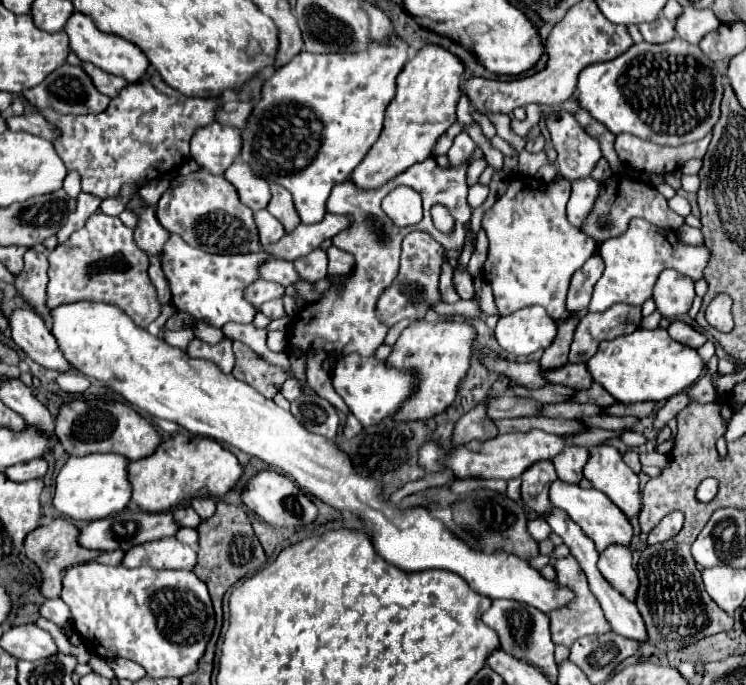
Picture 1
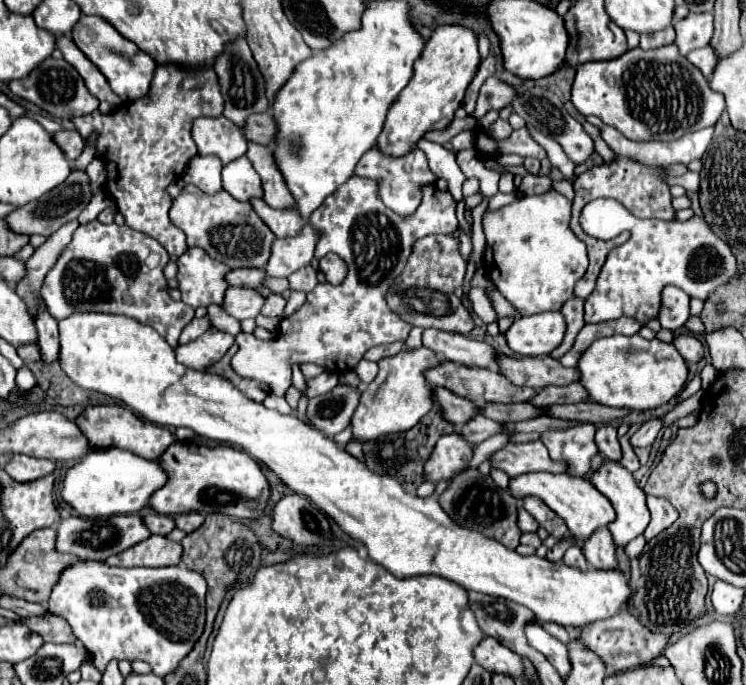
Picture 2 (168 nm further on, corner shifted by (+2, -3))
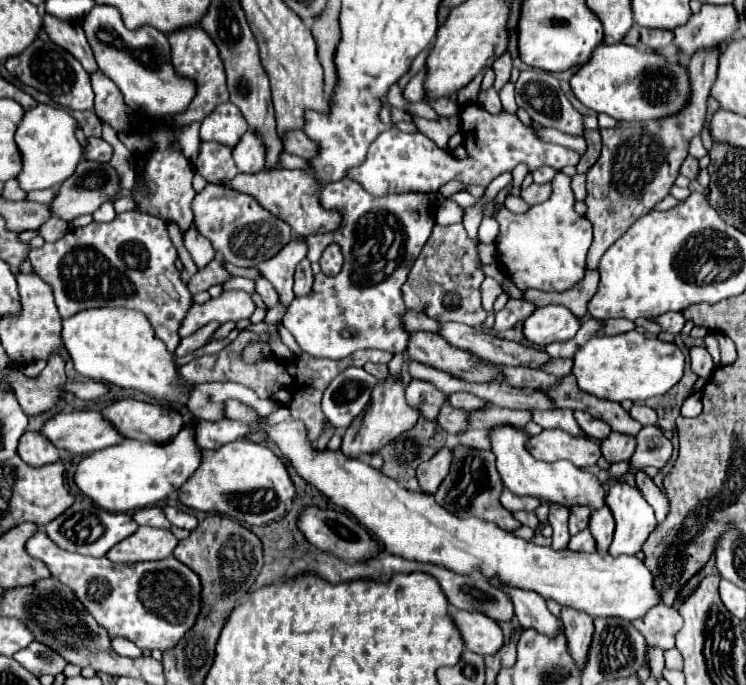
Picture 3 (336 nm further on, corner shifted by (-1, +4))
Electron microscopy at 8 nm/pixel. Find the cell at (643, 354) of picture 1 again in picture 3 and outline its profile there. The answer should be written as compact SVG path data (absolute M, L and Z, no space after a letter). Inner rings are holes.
M636 330L614 336L596 336L574 354L572 374L578 378L578 386L584 392L598 398L608 398L614 402L644 402L666 394L680 382L684 374L684 354L674 342L648 338Z

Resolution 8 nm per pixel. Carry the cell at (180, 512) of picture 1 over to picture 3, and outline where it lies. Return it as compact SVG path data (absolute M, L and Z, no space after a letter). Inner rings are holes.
M158 506L144 508L144 510L136 510L132 516L134 516L134 520L136 520L140 526L158 526L158 528L170 528L170 526L172 526L172 524L168 522L168 518L164 516L164 510L158 508Z

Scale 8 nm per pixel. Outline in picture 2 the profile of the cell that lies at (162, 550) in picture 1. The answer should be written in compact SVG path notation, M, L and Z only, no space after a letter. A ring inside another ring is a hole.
M151 535L145 541L133 545L123 553L109 557L105 563L113 567L167 567L179 565L181 561L181 545L169 541L163 535Z

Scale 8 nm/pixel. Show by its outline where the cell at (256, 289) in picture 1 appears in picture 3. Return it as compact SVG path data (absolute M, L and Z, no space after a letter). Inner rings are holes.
M222 290L218 298L212 298L206 304L192 306L192 312L188 312L188 316L184 318L184 324L180 326L180 336L186 338L212 320L224 324L228 320L238 322L242 318L250 318L254 310L256 310L256 304L248 292Z

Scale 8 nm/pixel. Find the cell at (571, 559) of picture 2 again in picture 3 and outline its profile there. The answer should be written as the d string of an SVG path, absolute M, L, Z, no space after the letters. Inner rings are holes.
M582 530L582 532L578 532L576 536L570 538L568 548L570 550L580 550L580 552L596 552L596 542L594 542L594 538L588 530Z

